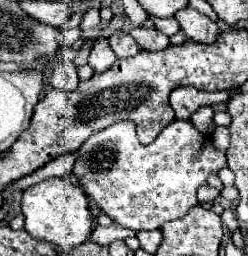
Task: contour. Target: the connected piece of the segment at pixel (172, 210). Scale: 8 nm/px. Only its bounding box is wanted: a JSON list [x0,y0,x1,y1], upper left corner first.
[73,120,227,230]

